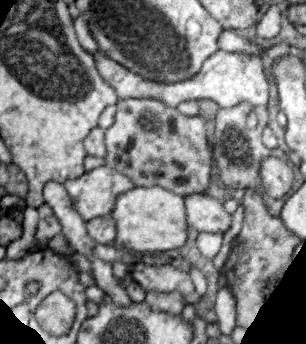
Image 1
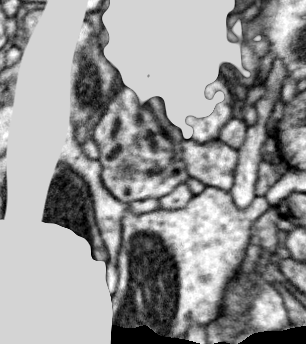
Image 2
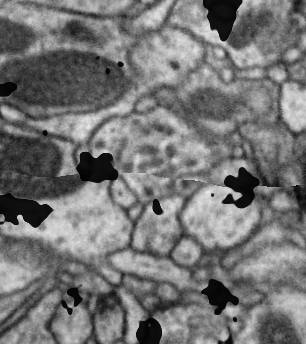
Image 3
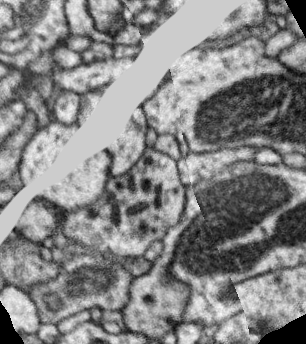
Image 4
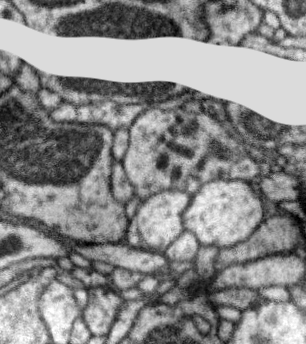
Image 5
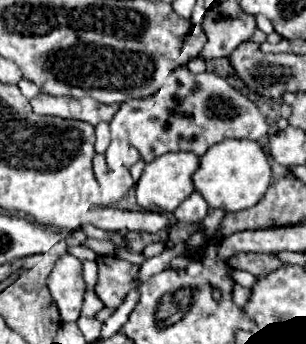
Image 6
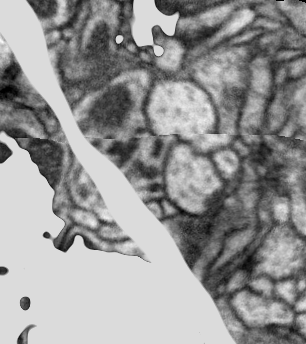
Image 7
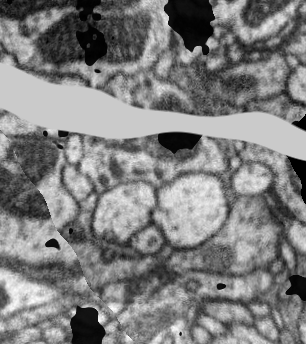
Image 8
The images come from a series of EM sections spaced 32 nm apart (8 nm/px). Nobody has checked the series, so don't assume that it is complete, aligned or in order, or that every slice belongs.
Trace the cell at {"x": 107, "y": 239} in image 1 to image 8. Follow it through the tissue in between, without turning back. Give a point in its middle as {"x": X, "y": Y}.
{"x": 149, "y": 242}

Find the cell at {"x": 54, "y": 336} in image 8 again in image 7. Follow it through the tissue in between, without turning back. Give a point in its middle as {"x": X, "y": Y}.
{"x": 235, "y": 282}

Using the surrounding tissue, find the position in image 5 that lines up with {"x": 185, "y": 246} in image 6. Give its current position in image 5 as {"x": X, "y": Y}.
{"x": 175, "y": 282}

